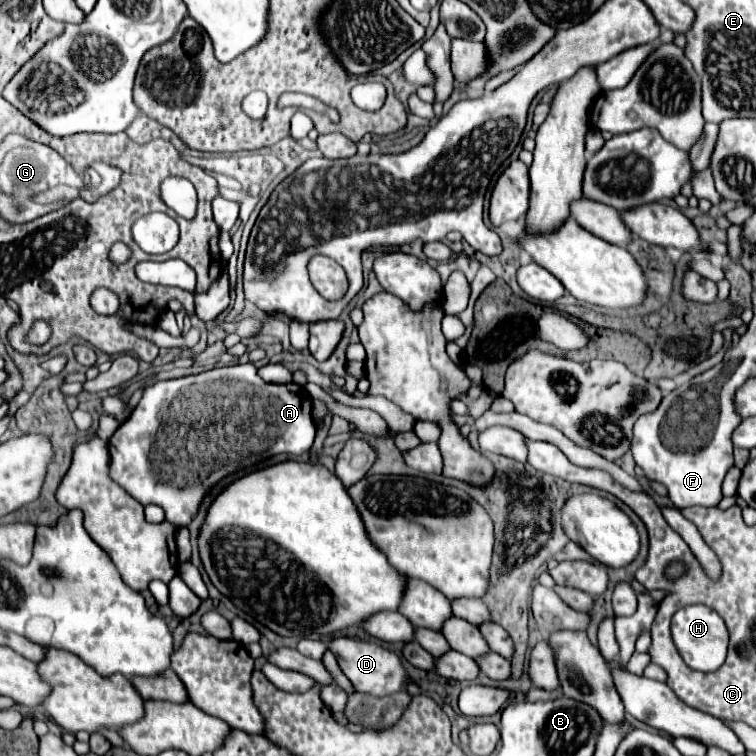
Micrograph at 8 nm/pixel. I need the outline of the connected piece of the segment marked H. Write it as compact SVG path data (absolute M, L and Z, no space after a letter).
M687 605L671 619L671 639L681 659L695 671L717 671L727 655L727 627L719 613L707 605Z

